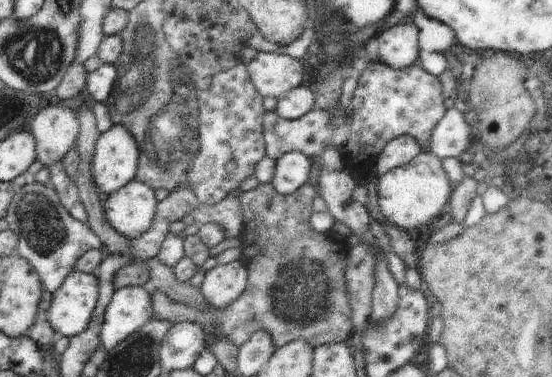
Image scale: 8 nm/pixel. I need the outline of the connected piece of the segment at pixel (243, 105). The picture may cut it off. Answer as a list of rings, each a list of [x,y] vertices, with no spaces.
[[[245,63],[236,65],[228,70],[219,72],[212,77],[212,82],[207,89],[198,90],[198,140],[200,143],[198,152],[193,158],[189,169],[182,179],[188,183],[201,204],[215,205],[225,199],[233,190],[241,187],[241,183],[249,176],[253,176],[258,161],[266,156],[265,142],[263,141],[263,107],[264,97],[250,80]]]

